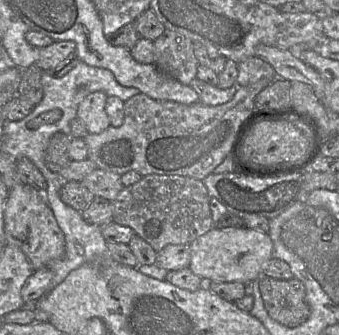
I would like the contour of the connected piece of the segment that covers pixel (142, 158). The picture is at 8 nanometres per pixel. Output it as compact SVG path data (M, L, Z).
M262 78L254 83L241 86L228 102L209 106L201 102L185 105L173 101L158 101L143 93L132 96L124 102L124 121L120 127L109 126L100 134L87 134L83 140L87 145L88 157L98 169L123 175L136 171L146 175L179 175L203 180L229 155L233 140L242 121L255 108L256 95L275 79Z

